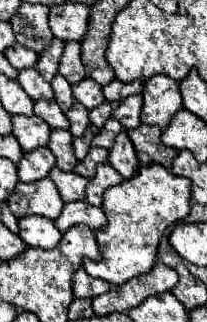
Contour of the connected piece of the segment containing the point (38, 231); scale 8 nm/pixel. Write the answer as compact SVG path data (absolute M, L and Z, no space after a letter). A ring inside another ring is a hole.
M28 216L28 218L22 218L18 224L20 224L18 236L28 246L50 250L50 248L58 246L58 242L62 240L62 232L54 226L54 222L50 222L50 218Z

